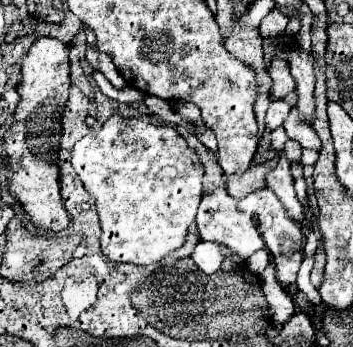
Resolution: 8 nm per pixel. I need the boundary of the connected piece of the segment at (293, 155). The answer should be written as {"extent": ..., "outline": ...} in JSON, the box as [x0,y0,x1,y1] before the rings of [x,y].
{"extent":[283,140,303,164],"outline":[[[287,140],[285,148],[283,148],[283,154],[287,156],[287,160],[289,160],[291,164],[301,164],[301,152],[303,152],[303,148],[299,146],[299,142]]]}

